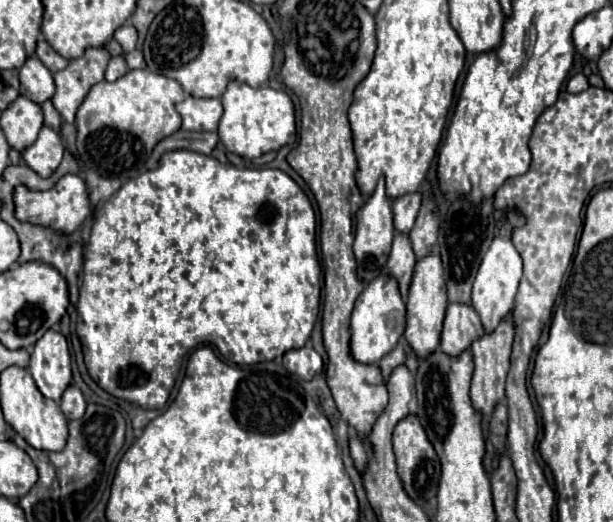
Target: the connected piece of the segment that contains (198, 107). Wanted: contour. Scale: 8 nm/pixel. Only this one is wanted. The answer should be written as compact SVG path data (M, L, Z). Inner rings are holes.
M186 97L176 105L182 117L182 129L186 131L216 131L222 117L220 99L196 99Z

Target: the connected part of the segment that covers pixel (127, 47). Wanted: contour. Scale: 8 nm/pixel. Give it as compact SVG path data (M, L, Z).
M126 23L126 25L122 25L122 27L118 27L118 29L116 29L114 39L116 39L116 41L124 47L124 51L128 53L128 51L132 51L132 49L134 49L138 35L136 35L136 29L134 29L130 23Z

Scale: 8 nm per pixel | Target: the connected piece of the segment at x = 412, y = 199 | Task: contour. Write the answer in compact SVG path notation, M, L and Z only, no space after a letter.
M416 191L416 193L406 193L406 195L400 195L392 201L392 213L394 213L394 227L398 231L404 231L408 233L416 221L416 215L420 211L420 205L422 205L422 193Z

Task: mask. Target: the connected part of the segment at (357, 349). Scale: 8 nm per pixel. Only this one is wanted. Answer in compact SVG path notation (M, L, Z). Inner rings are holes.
M382 271L374 281L370 281L360 297L356 299L352 321L350 321L350 349L352 357L360 363L378 363L386 353L390 353L398 339L404 333L404 317L406 317L406 305L402 301L402 295L398 293L398 281L390 277L390 273Z

